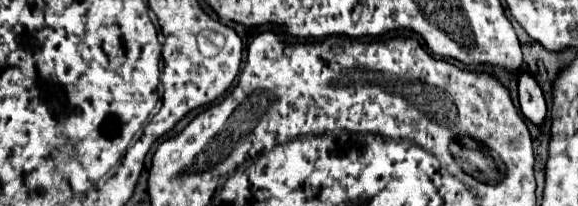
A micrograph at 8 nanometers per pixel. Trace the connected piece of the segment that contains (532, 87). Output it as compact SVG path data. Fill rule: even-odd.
M523 71L519 77L519 105L521 105L523 115L529 121L533 121L537 127L543 127L543 121L547 115L547 105L545 105L539 85L527 71Z

